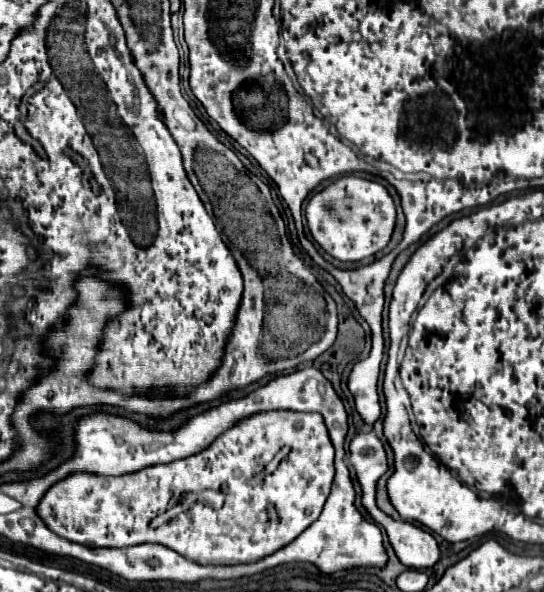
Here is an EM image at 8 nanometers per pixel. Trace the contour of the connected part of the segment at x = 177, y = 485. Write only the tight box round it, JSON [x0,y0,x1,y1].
[38,412,334,566]

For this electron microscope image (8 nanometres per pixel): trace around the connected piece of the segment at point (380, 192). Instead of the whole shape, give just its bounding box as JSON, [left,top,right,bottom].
[306,176,396,262]

